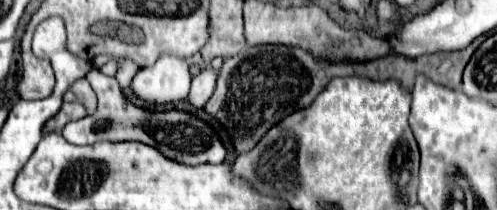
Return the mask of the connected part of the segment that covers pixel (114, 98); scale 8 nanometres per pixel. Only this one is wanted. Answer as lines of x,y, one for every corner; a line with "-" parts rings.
96,67
90,69
86,75
88,81
92,81
92,87
98,95
98,109
94,115
70,121
62,135
68,143
74,145
92,145
96,141
140,141
154,149
158,149
164,157
184,163
184,165
200,165
200,163
222,163
226,157
226,149
212,131
210,125
206,125
196,115
190,115
186,111
144,111
140,107
134,107
126,101
122,95
122,89
118,87
114,77
106,77

